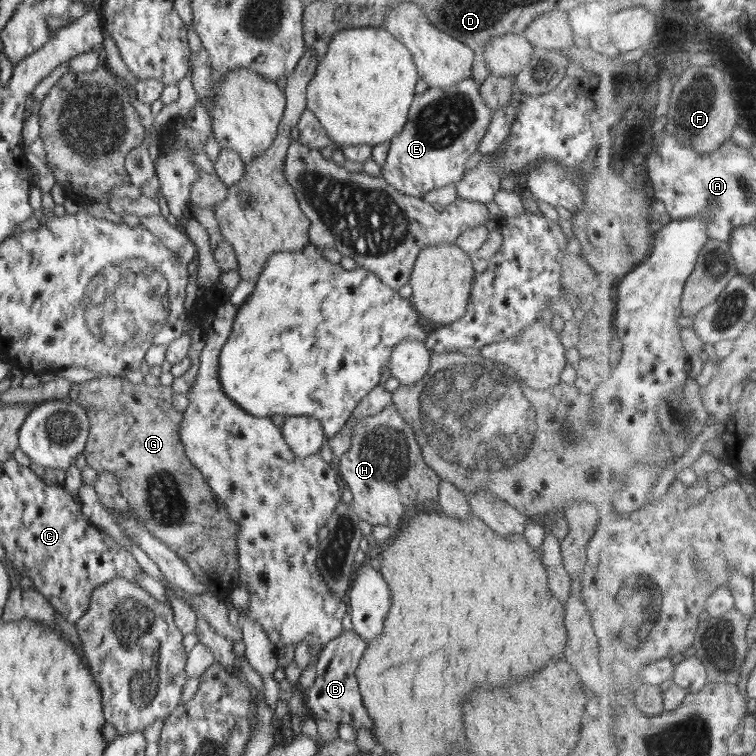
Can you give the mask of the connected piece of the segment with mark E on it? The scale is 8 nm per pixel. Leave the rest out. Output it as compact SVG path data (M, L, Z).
M472 77L464 78L454 86L429 87L422 94L415 94L402 132L391 140L388 157L382 166L381 177L398 192L413 197L423 197L432 189L458 183L466 173L468 157L477 152L478 145L486 136L486 129L490 125L492 116L492 110L484 104L480 96L480 85Z

